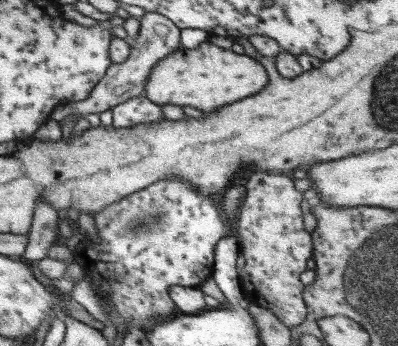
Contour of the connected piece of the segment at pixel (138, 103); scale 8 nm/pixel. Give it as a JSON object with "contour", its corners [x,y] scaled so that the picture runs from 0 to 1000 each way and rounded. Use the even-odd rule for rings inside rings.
{"contour":[[[367,275],[319,286],[281,315],[284,361],[296,373],[324,373],[327,364],[377,361],[387,350],[407,350],[410,332],[405,306],[379,295]]]}

